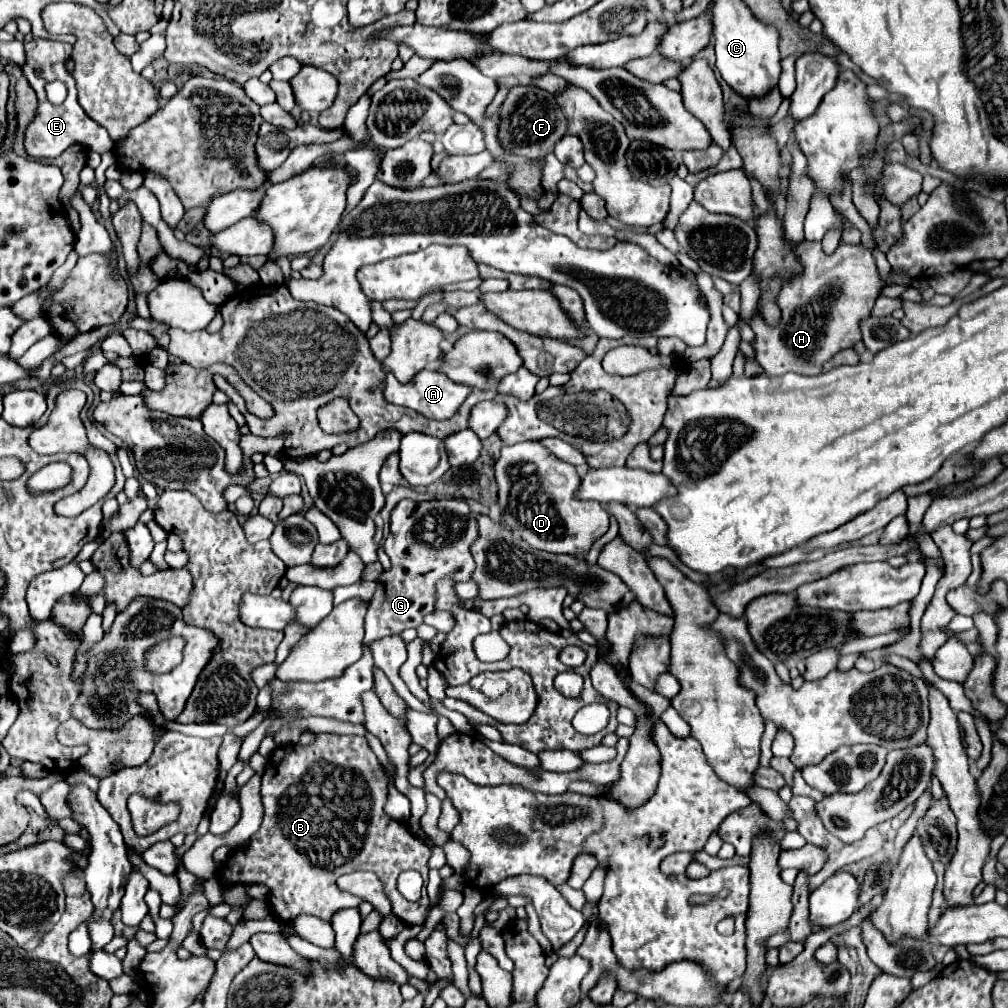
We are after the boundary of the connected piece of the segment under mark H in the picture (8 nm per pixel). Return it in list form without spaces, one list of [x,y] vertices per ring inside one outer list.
[[[804,239],[794,249],[794,255],[798,257],[802,271],[786,277],[780,287],[776,297],[776,305],[782,311],[780,323],[764,323],[760,303],[756,305],[750,321],[754,331],[752,347],[756,351],[756,361],[768,377],[778,377],[790,371],[800,375],[820,375],[822,365],[828,359],[862,339],[858,323],[870,315],[874,299],[882,291],[882,279],[876,269],[874,253],[862,243],[840,243],[832,255],[826,255],[818,241]]]

